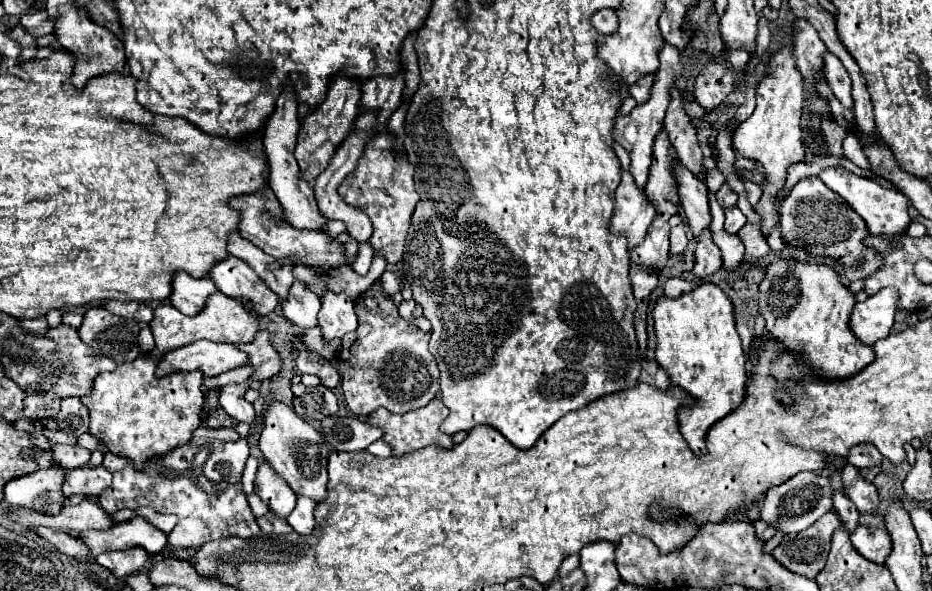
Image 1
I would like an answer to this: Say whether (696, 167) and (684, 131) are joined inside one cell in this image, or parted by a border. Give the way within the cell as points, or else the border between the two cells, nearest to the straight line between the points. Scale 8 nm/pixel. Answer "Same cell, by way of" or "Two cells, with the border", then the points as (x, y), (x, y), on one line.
Same cell, by way of (685, 149)

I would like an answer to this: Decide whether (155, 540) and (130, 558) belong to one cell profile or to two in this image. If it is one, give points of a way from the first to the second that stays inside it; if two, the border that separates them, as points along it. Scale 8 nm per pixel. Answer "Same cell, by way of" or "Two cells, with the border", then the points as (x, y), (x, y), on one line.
Two cells, with the border (94, 561), (103, 553), (124, 551), (134, 546), (143, 546), (150, 553), (151, 557)

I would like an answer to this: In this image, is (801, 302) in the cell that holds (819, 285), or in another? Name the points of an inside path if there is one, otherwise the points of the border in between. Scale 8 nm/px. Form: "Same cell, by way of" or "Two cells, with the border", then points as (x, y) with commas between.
Same cell, by way of (816, 300)

